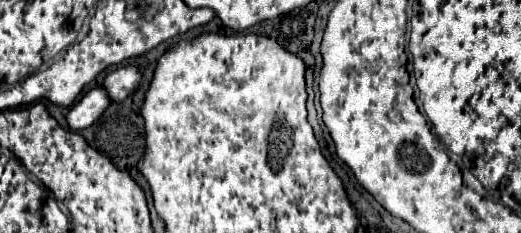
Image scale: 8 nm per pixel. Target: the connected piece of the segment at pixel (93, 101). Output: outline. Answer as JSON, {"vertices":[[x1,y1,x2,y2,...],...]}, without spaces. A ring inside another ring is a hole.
{"vertices":[[92,88,90,92,86,92,80,98,80,102,76,102,70,108,70,112,66,116,68,126,72,130,84,130,84,128,92,126,110,104,112,104,112,100,104,88]]}

